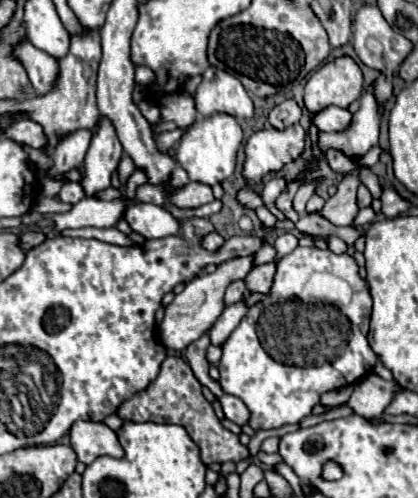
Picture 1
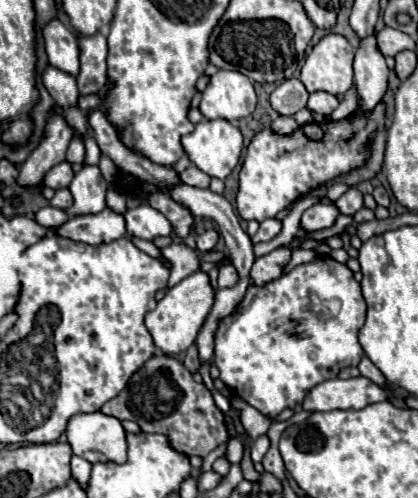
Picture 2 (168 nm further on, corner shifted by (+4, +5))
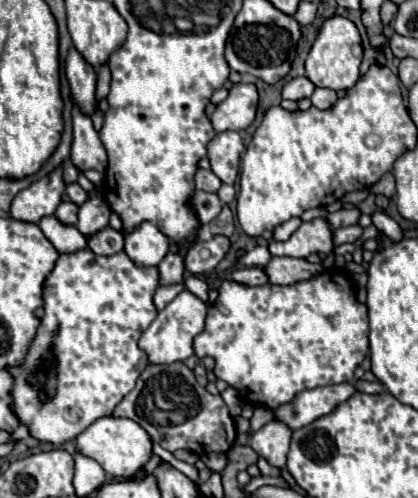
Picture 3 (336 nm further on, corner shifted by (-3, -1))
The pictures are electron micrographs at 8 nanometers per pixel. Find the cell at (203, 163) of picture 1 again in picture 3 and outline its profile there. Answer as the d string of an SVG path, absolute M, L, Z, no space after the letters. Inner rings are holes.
M221 132L207 144L211 170L223 184L233 184L239 174L239 162L245 146L237 132Z

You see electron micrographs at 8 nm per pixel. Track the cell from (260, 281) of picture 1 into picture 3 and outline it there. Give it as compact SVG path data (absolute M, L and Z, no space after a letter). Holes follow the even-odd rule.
M281 256L281 258L271 258L271 262L263 270L269 276L271 284L295 284L313 278L323 268L321 264L311 264L305 258Z

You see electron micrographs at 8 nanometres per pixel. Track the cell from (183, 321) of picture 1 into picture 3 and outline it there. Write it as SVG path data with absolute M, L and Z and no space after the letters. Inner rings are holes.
M183 290L173 302L169 302L153 320L153 324L143 332L139 338L139 348L143 348L149 356L149 362L153 364L173 364L183 362L189 356L195 354L193 350L193 338L203 332L205 318L207 318L207 304L197 298L193 292Z

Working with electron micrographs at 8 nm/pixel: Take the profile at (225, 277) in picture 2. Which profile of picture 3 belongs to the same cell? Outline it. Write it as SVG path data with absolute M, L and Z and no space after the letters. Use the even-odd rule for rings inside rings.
M235 268L229 276L229 280L245 286L261 286L267 284L267 274L261 268Z

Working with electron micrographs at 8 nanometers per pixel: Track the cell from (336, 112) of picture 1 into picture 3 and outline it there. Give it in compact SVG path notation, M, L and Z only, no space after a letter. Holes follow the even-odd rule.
M315 88L313 96L311 96L313 106L319 108L319 110L329 110L329 108L333 108L337 100L339 100L339 98L337 98L335 90L327 90L327 88Z

